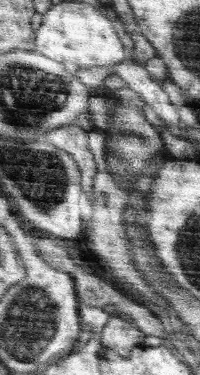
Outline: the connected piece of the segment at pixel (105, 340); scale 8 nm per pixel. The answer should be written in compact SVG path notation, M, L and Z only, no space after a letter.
M111 315L108 322L102 327L100 343L103 348L116 351L127 359L135 347L143 345L145 336L140 329L137 329L133 321L125 321Z

